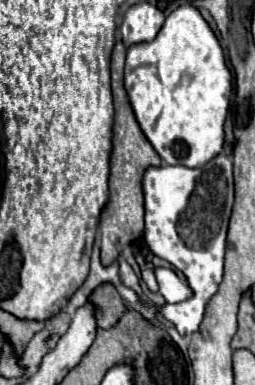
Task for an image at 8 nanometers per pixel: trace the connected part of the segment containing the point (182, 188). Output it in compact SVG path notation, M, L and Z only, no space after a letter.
M220 153L198 169L182 165L150 167L142 185L146 197L144 239L148 249L180 271L192 289L192 297L188 301L176 305L166 303L160 307L160 313L164 319L174 323L180 335L190 337L200 327L206 303L218 291L222 281L226 229L234 201L232 161Z

